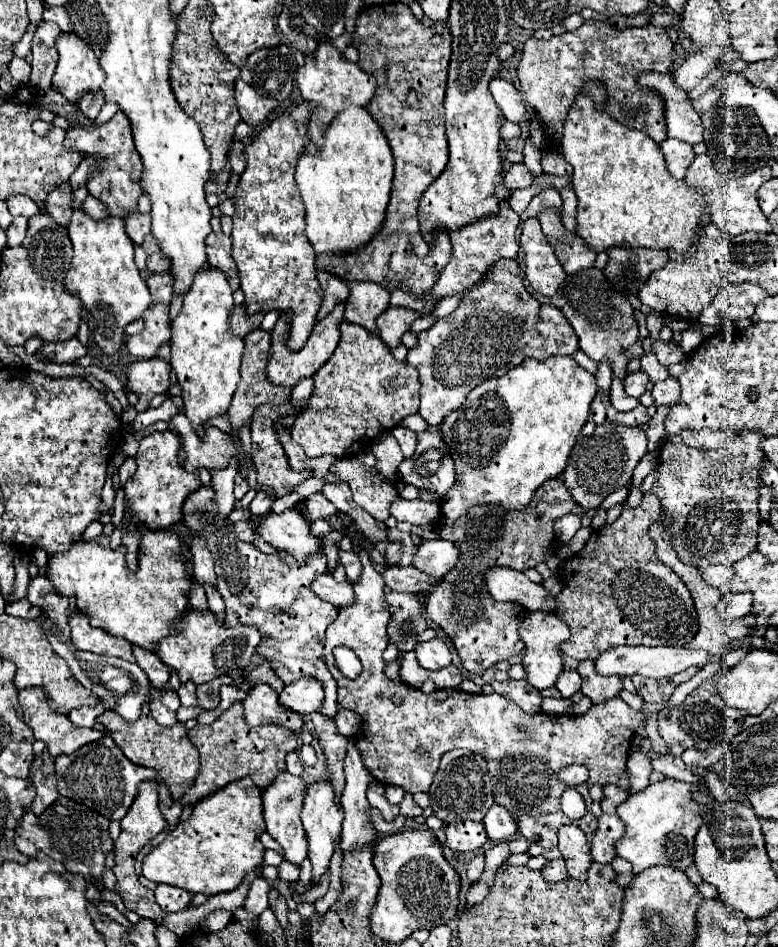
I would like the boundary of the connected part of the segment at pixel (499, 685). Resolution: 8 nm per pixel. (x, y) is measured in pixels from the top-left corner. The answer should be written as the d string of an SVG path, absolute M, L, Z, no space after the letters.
M504 680L504 682L492 682L490 684L496 694L502 694L516 702L526 714L540 712L540 694L534 690L526 680Z

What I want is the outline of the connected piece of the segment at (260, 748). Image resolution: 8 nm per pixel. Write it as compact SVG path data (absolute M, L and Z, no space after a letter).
M234 702L226 712L220 714L220 718L210 724L202 726L196 724L192 730L188 730L188 738L194 742L200 753L200 772L198 780L190 786L190 802L196 802L202 796L212 794L214 790L226 786L232 780L250 776L254 784L264 792L266 784L278 776L278 772L286 770L284 758L288 752L297 750L296 735L288 728L282 726L258 726L250 728L244 722L242 704Z

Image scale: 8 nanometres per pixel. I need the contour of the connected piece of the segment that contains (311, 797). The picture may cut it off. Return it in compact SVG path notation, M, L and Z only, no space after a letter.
M326 780L310 784L310 788L306 790L306 796L304 796L300 818L302 818L302 824L304 824L306 836L308 836L308 858L312 862L312 882L314 882L314 886L318 886L322 874L328 870L330 858L334 854L334 844L342 834L344 810L342 810L342 806L334 804L332 784L328 784Z

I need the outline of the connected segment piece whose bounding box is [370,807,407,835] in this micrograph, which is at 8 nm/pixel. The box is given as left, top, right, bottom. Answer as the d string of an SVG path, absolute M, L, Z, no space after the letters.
M370 807L370 819L379 835L389 835L398 832L407 820L406 816L399 815L394 821L385 821L379 810L374 807Z

